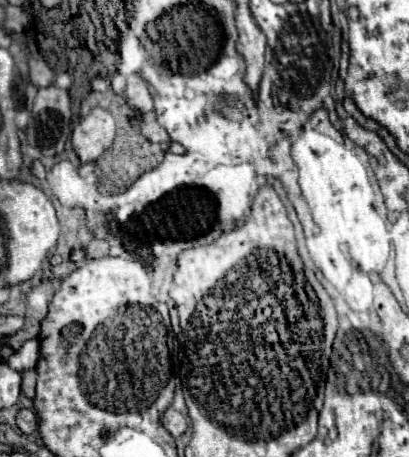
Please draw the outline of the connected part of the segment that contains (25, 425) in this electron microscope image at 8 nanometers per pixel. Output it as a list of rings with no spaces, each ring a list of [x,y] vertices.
[[[20,409],[18,415],[16,415],[16,425],[20,427],[22,433],[26,433],[26,435],[32,433],[32,431],[38,427],[36,415],[34,415],[30,409]]]

